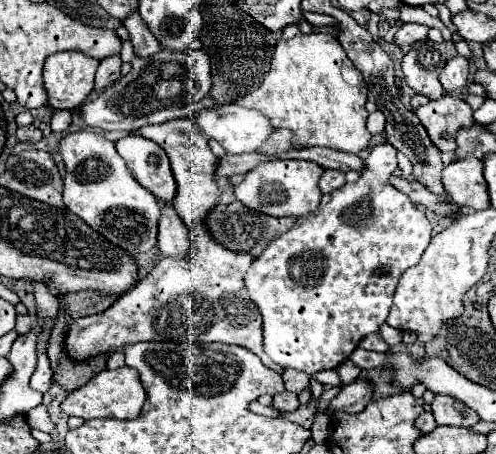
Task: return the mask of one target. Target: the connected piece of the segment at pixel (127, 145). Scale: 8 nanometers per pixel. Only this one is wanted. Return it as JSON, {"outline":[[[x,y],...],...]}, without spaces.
{"outline":[[[134,133],[116,141],[120,157],[126,161],[134,179],[148,189],[158,201],[172,203],[176,195],[176,181],[170,173],[170,163],[166,153],[152,141],[144,137],[134,137]]]}

